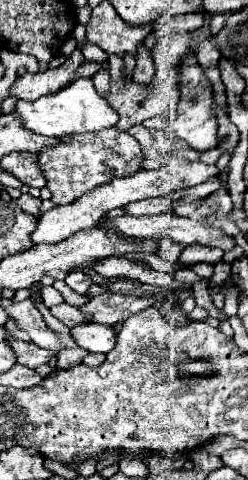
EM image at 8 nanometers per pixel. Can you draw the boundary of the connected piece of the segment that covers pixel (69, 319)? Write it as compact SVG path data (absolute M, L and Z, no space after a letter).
M62 303L58 307L52 307L50 313L70 329L76 327L76 325L82 325L82 323L92 323L92 317L88 317L86 313L80 313L78 309L74 309L74 307L66 305L66 303Z

